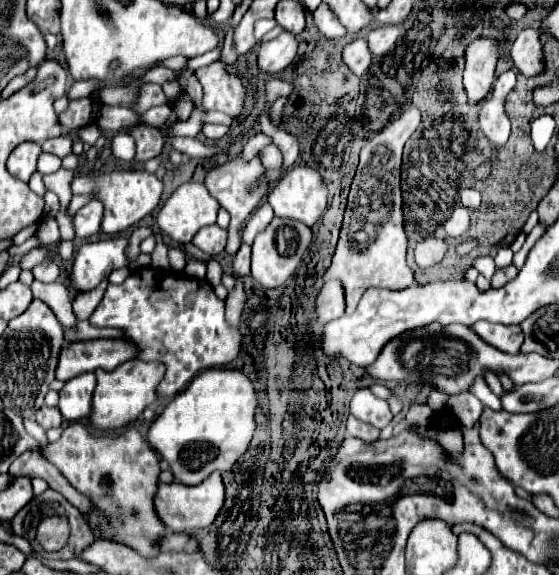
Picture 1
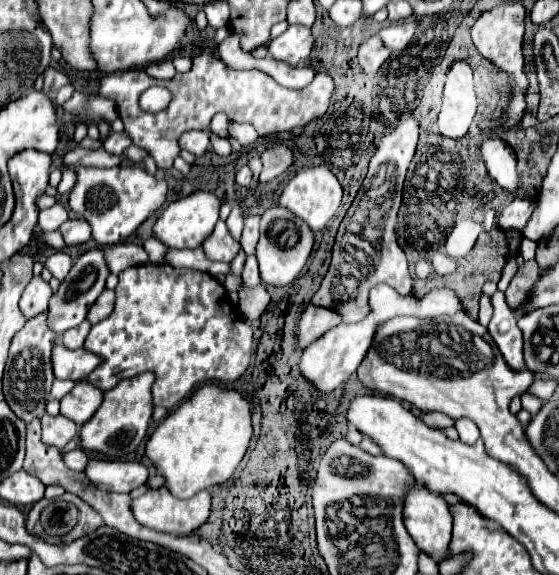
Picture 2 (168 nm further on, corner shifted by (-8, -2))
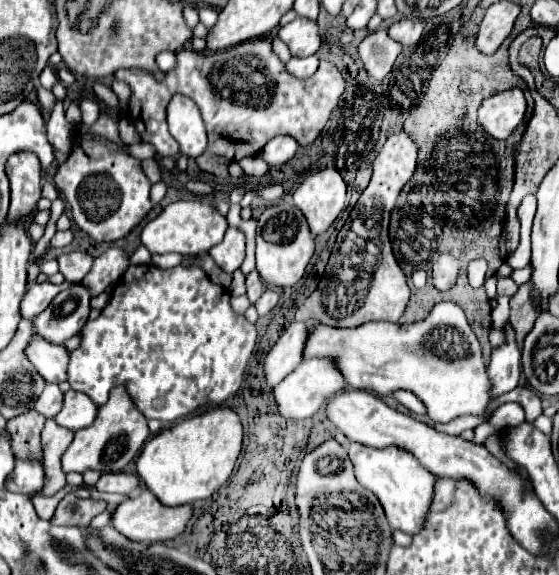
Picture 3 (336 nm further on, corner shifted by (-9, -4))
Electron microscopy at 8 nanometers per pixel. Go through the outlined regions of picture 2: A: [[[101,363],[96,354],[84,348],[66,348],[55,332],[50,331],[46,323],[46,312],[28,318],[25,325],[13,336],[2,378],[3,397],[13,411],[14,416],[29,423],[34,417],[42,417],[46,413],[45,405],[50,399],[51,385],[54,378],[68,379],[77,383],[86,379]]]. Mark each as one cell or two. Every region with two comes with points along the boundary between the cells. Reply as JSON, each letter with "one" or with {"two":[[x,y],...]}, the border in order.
{"A":{"two":[[57,337],[50,352],[50,363],[54,377]]}}

